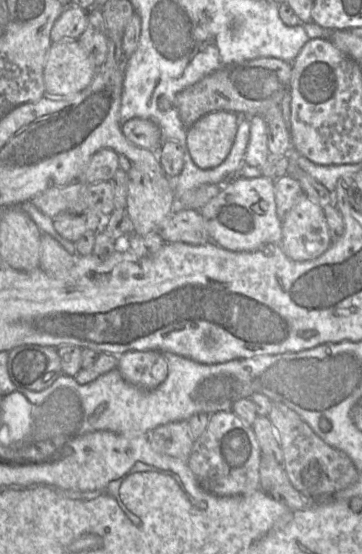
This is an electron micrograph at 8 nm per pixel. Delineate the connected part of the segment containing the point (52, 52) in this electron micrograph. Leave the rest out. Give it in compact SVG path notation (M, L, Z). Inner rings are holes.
M78 40L52 42L44 66L45 95L73 95L85 89L97 69Z

